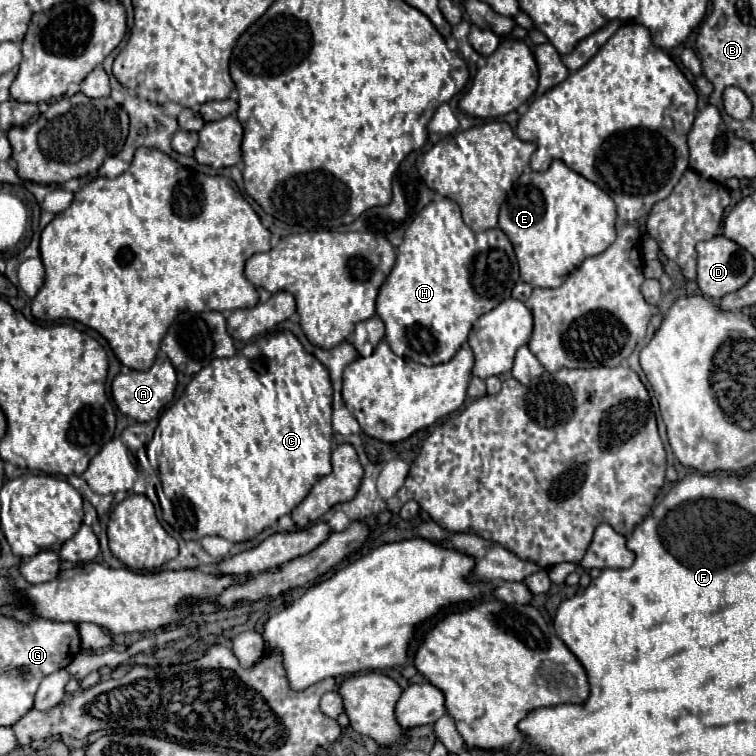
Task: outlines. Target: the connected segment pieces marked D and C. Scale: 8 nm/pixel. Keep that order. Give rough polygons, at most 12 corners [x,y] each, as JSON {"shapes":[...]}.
{"shapes":[[[733,240],[699,242],[697,284],[719,300],[745,286],[755,260]],[[289,330],[217,358],[147,456],[185,540],[243,542],[331,472]]]}

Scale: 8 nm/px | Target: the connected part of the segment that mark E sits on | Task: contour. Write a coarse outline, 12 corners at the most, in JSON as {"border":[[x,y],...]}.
{"border":[[561,160],[499,212],[521,280],[557,288],[615,240],[611,196]]}

